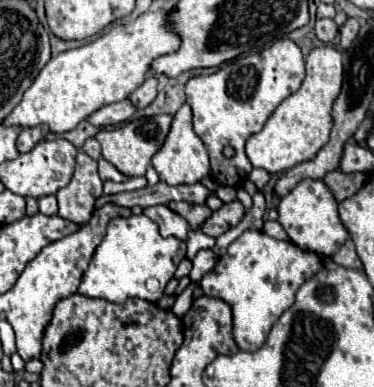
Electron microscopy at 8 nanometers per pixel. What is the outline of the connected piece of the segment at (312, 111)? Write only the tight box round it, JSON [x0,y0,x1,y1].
[247,45,343,173]

